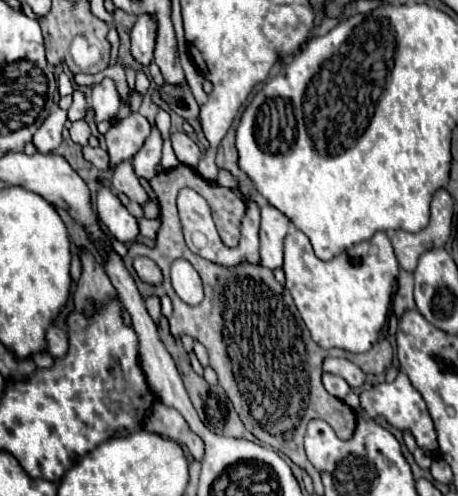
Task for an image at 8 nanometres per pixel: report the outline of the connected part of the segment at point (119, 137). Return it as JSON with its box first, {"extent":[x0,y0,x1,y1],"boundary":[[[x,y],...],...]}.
{"extent":[107,92,151,168],"boundary":[[[133,92],[131,114],[115,124],[107,134],[107,152],[109,152],[109,168],[115,168],[121,160],[131,160],[135,152],[143,146],[143,140],[151,134],[151,124],[137,112],[137,104],[141,100]]]}

